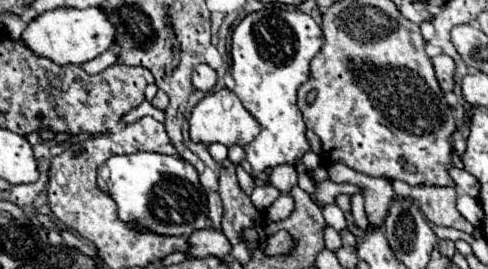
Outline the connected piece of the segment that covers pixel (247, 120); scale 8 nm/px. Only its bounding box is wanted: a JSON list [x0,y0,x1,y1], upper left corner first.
[189,89,259,147]

